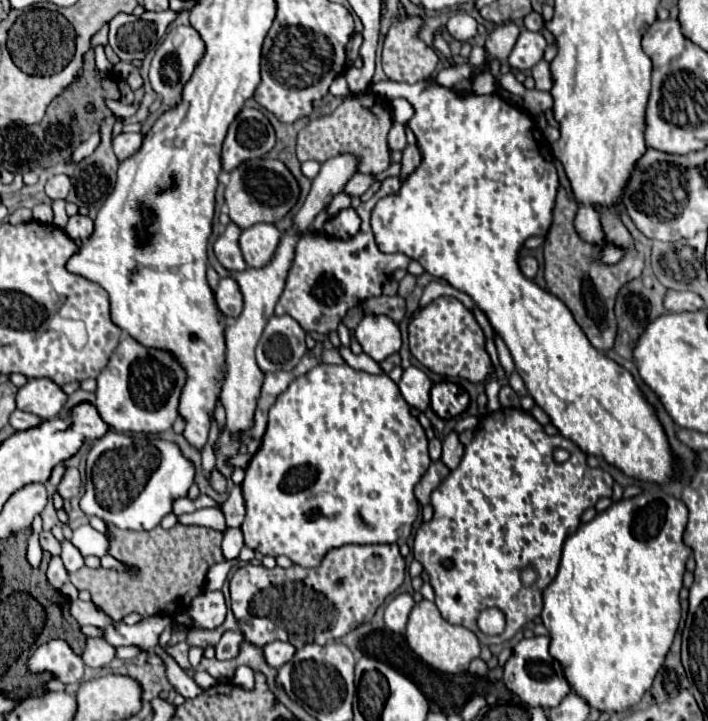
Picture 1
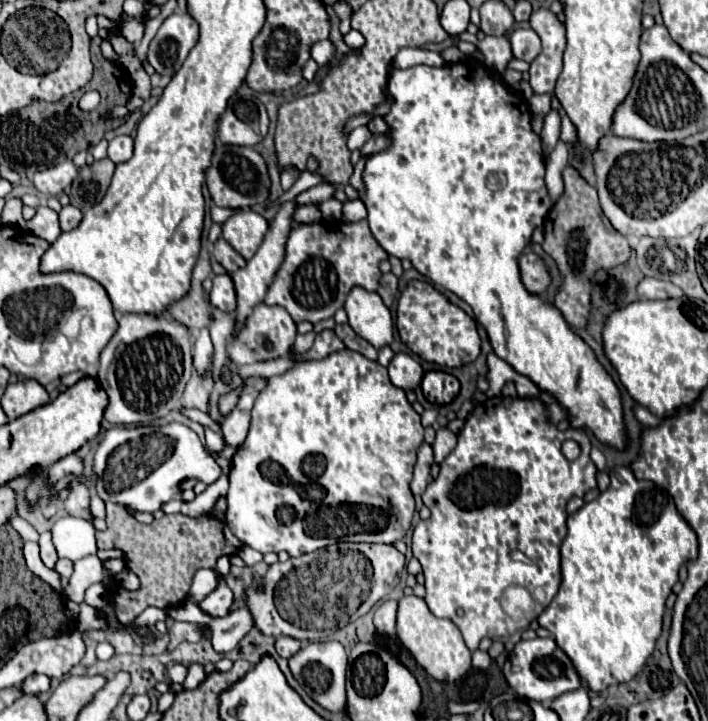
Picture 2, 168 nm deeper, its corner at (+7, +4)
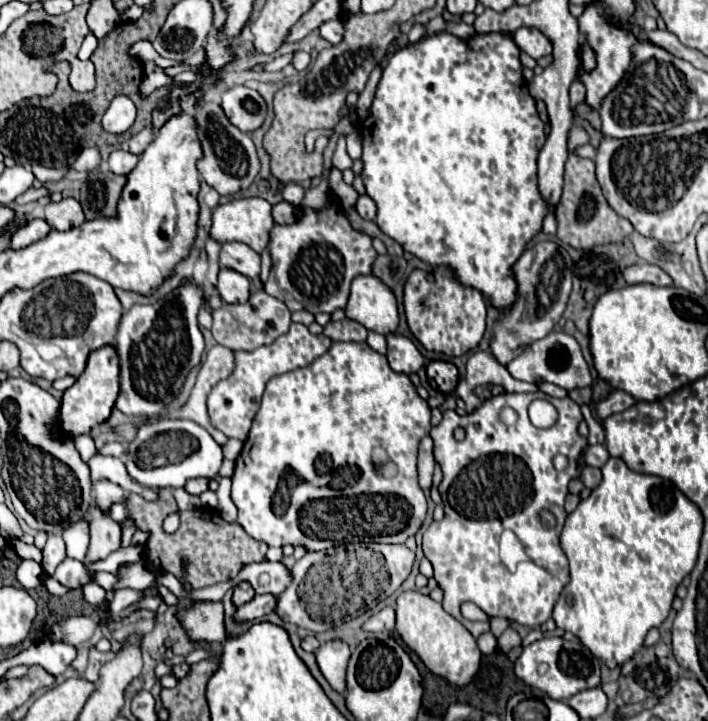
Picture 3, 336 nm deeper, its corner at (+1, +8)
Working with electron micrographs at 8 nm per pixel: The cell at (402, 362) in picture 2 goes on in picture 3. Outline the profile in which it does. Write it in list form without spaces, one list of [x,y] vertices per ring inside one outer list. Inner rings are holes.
[[[392,333],[386,337],[386,341],[388,341],[386,357],[388,357],[390,367],[396,373],[404,373],[404,375],[418,373],[426,365],[422,353],[416,349],[416,345],[410,339],[406,339],[398,333]]]

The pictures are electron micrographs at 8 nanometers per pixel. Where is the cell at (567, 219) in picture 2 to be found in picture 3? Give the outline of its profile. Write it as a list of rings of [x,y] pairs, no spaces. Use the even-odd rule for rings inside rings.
[[[574,125],[574,129],[570,131],[568,137],[568,149],[570,149],[570,157],[566,161],[566,173],[564,173],[564,193],[560,203],[556,205],[556,221],[558,221],[558,241],[566,243],[574,249],[590,249],[594,245],[608,245],[614,241],[624,241],[626,237],[630,237],[630,233],[634,231],[634,227],[630,225],[630,221],[618,217],[610,205],[606,203],[600,185],[594,177],[594,161],[592,159],[582,159],[576,157],[572,151],[578,145],[588,143],[588,135],[580,125]]]

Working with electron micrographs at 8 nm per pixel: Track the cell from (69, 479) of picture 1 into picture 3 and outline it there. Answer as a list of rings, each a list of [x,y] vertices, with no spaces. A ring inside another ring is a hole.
[[[96,501],[90,503],[90,509],[86,511],[86,521],[90,523],[90,549],[86,561],[102,559],[120,547],[120,539],[122,539],[120,525],[112,521],[96,505]]]

